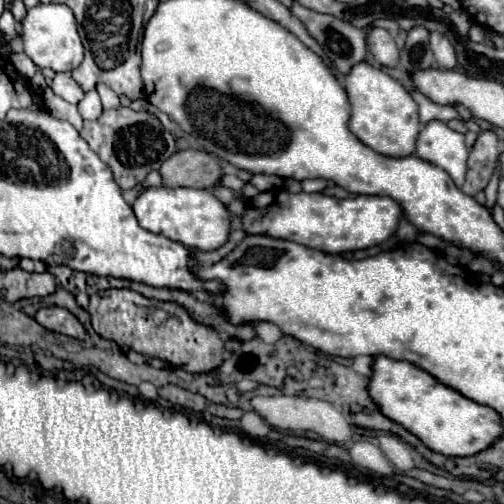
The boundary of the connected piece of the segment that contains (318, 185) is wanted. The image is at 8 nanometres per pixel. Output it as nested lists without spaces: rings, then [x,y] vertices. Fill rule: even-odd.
[[[315,178],[315,180],[303,180],[303,190],[305,192],[323,192],[327,186],[333,186],[332,181],[323,180],[323,178]]]

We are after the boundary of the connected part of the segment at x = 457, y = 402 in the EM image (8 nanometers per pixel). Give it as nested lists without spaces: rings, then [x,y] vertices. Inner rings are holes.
[[[375,356],[371,372],[367,390],[379,410],[415,434],[433,452],[443,456],[471,456],[487,448],[487,444],[491,444],[491,440],[503,432],[501,416],[493,408],[477,404],[453,388],[439,384],[431,374],[415,368],[409,362]]]

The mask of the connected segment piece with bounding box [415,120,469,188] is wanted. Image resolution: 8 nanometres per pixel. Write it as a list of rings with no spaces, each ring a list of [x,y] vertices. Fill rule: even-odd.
[[[431,120],[419,132],[415,154],[421,160],[427,160],[443,168],[459,188],[463,186],[467,172],[467,158],[469,158],[463,134],[451,130],[441,120]]]

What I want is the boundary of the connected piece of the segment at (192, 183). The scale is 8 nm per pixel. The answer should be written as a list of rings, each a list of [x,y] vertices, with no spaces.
[[[187,148],[165,160],[161,166],[161,174],[163,186],[169,188],[211,188],[221,182],[223,168],[213,154]]]

